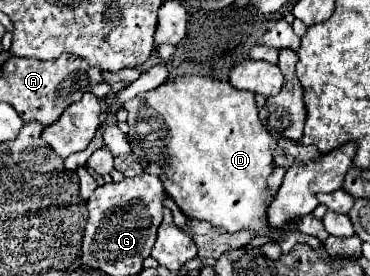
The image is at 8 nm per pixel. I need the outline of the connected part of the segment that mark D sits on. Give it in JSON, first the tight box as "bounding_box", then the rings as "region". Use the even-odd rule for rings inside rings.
{"bounding_box":[124,76,282,244],"region":[[[188,76],[164,82],[162,86],[128,100],[124,108],[128,110],[128,142],[132,146],[132,154],[142,164],[144,172],[162,180],[166,194],[178,204],[186,218],[210,222],[226,232],[248,230],[254,232],[254,236],[268,236],[270,244],[280,240],[282,232],[274,232],[274,228],[266,224],[266,206],[272,200],[268,178],[276,168],[276,140],[266,132],[258,118],[252,92],[236,90],[228,82],[208,76]]]}

